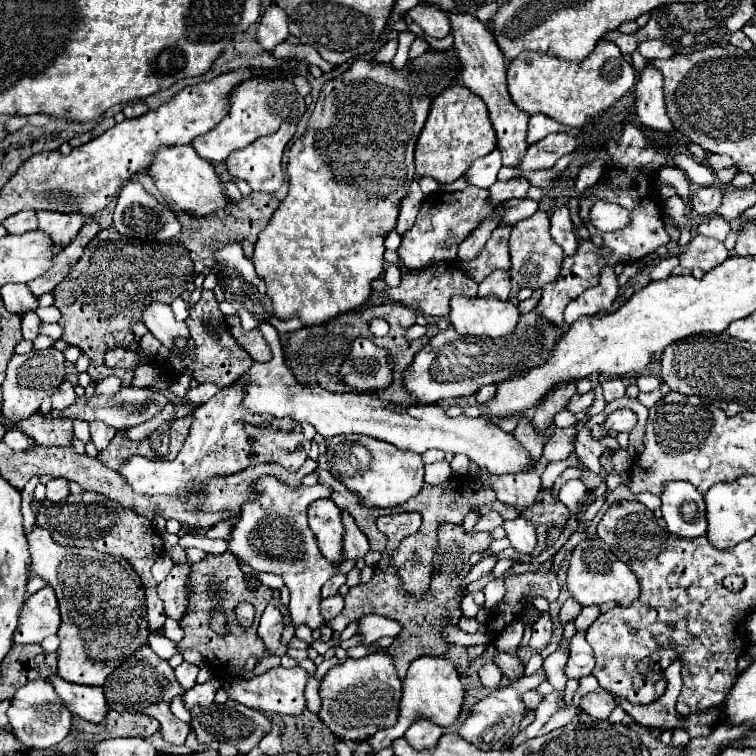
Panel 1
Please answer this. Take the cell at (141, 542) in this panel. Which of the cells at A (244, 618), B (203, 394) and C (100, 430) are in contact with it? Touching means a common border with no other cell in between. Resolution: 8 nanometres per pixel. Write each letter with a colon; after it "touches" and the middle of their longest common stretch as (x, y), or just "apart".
A: apart
B: apart
C: apart

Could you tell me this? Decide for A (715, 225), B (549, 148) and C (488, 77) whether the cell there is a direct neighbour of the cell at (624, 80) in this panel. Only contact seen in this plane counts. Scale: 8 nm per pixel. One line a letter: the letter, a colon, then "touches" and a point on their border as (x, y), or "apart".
A: apart
B: touches (555, 132)
C: touches (516, 105)

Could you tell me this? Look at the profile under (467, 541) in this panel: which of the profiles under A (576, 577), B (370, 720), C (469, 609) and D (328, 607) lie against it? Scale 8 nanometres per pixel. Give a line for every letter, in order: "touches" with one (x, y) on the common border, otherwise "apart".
A: apart
B: touches (392, 662)
C: touches (459, 606)
D: touches (340, 611)

